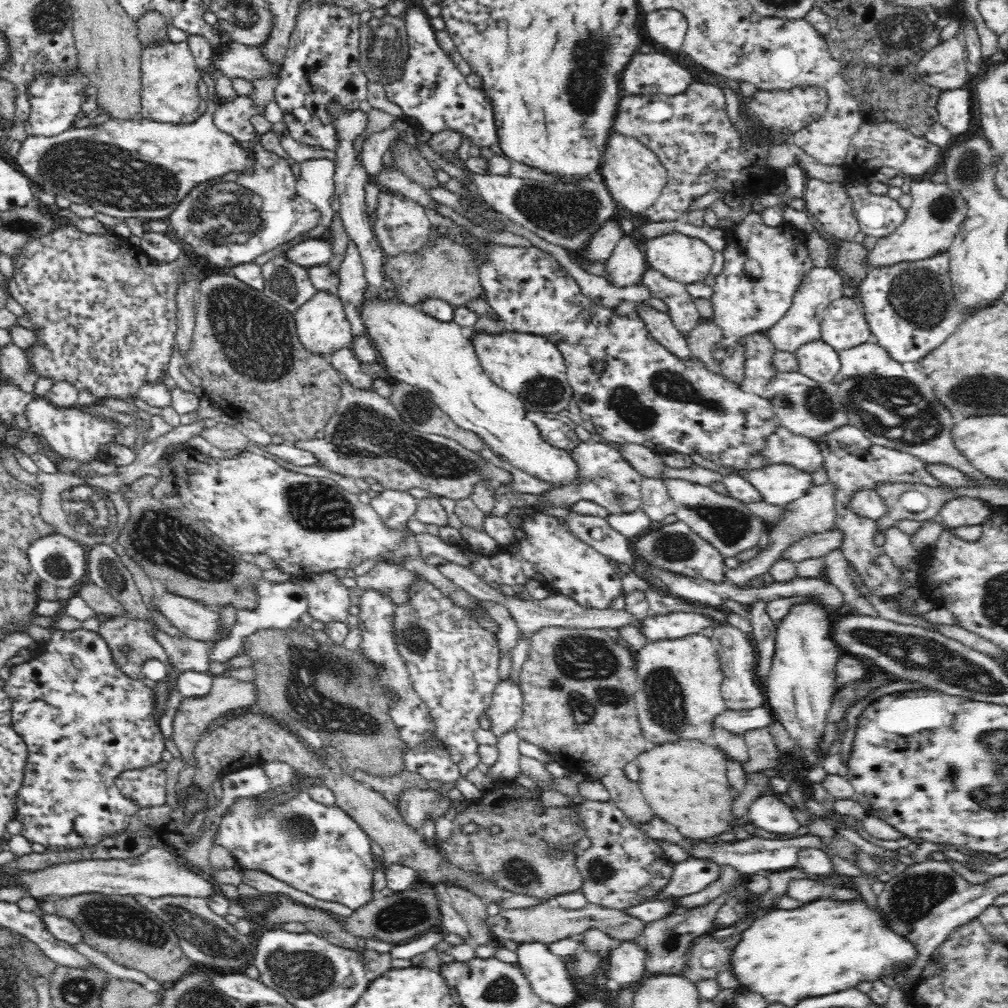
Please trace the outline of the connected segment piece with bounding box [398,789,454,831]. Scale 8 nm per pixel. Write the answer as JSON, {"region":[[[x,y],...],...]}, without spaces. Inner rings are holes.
{"region":[[[411,789],[402,792],[398,808],[410,825],[422,831],[426,818],[439,818],[453,805],[449,797],[440,797],[434,790]]]}

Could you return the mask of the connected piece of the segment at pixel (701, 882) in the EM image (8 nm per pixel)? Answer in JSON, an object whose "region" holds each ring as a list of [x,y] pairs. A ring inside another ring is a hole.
{"region":[[[689,857],[675,863],[672,880],[664,890],[658,892],[660,899],[684,897],[699,893],[712,884],[721,873],[721,867],[709,860]]]}

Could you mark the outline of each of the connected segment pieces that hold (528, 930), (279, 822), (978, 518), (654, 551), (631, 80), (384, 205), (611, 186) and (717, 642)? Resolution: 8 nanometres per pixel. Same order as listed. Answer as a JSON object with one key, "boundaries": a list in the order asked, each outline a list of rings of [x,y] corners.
{"boundaries":[[[[545,902],[520,909],[501,909],[495,916],[489,916],[488,925],[498,941],[508,939],[519,944],[538,942],[547,945],[572,935],[581,935],[581,932],[589,928],[598,928],[621,941],[639,941],[647,922],[628,913],[626,909],[604,908],[588,903],[584,908],[568,910],[553,902]]],[[[300,791],[298,795],[278,806],[272,806],[268,811],[263,808],[260,795],[241,798],[222,816],[213,836],[213,844],[227,848],[235,860],[240,861],[240,865],[271,872],[272,876],[318,900],[338,902],[355,911],[377,896],[377,893],[373,892],[373,872],[377,858],[370,851],[372,840],[365,834],[364,829],[339,807],[320,805],[314,802],[306,791]]],[[[959,496],[946,501],[941,507],[939,515],[945,524],[953,528],[958,526],[981,525],[989,518],[992,506],[982,500],[974,500],[969,496]]],[[[680,520],[674,524],[666,524],[655,532],[643,534],[633,546],[637,557],[641,558],[643,563],[656,565],[685,576],[704,578],[718,585],[728,582],[724,572],[727,568],[725,557],[710,542],[706,542]]],[[[634,54],[622,76],[629,95],[683,94],[696,82],[694,74],[669,54]]],[[[383,191],[378,196],[374,212],[376,220],[373,222],[373,233],[386,254],[393,255],[400,251],[414,252],[425,243],[431,224],[422,205],[401,194]]],[[[613,132],[608,146],[599,160],[600,174],[605,180],[608,191],[617,204],[622,204],[630,212],[640,213],[648,210],[660,196],[667,184],[667,171],[661,160],[647,146],[632,137]]],[[[718,623],[713,628],[710,639],[716,653],[718,653],[718,659],[720,659],[720,668],[723,674],[720,690],[727,708],[730,710],[750,710],[766,705],[766,693],[763,685],[758,681],[758,673],[756,673],[756,668],[759,666],[759,653],[750,634],[732,625]]]]}

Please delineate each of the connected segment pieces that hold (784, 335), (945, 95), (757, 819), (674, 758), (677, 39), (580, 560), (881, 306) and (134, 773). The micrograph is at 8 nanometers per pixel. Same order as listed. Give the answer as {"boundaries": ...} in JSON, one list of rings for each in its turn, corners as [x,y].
{"boundaries":[[[[814,267],[799,286],[795,294],[791,308],[787,314],[772,328],[766,331],[772,343],[776,345],[778,351],[795,353],[800,346],[807,342],[821,339],[821,323],[824,319],[824,309],[830,301],[836,300],[843,295],[846,286],[845,278],[836,268]]],[[[954,89],[940,92],[942,96],[938,98],[939,121],[951,132],[951,134],[964,134],[970,130],[972,124],[972,96],[968,89]]],[[[763,795],[754,800],[748,814],[756,827],[776,835],[796,833],[801,825],[794,818],[792,807],[774,795]]],[[[692,739],[658,744],[640,754],[635,761],[640,769],[637,783],[656,817],[673,824],[685,837],[694,840],[716,838],[734,827],[732,820],[735,817],[733,812],[735,800],[727,779],[728,761],[727,756],[718,747],[704,742],[694,742]]],[[[660,9],[646,13],[644,26],[652,42],[676,52],[681,50],[688,30],[686,17],[674,9]]],[[[536,513],[524,519],[521,529],[525,538],[515,540],[508,546],[501,546],[502,554],[493,558],[480,557],[466,546],[459,545],[472,561],[469,568],[488,584],[497,583],[512,587],[524,585],[526,578],[538,580],[549,591],[568,596],[584,608],[606,610],[612,608],[612,602],[616,598],[626,594],[621,575],[608,559],[568,533],[559,518]]],[[[947,252],[919,261],[900,261],[872,267],[860,282],[861,304],[873,341],[889,350],[898,362],[918,362],[938,348],[965,320],[953,300]]],[[[165,764],[142,767],[139,769],[125,770],[115,776],[116,786],[123,791],[124,795],[131,798],[142,809],[162,807],[166,805],[166,788],[168,788],[168,774],[164,771]]]]}

